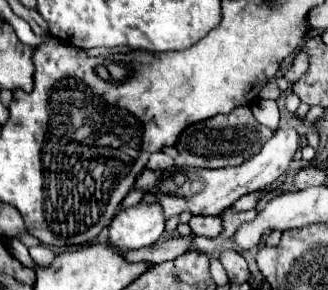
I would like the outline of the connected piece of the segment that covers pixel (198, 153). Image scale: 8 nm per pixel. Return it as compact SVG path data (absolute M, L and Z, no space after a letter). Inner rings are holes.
M238 106L230 114L218 114L204 122L188 126L176 144L178 166L194 166L194 168L222 168L222 166L240 166L244 160L260 152L262 144L270 140L274 132L262 126L248 106Z

